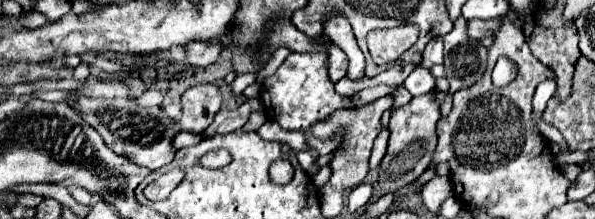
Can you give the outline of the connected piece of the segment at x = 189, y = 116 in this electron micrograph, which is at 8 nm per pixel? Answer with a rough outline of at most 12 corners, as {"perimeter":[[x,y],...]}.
{"perimeter":[[213,84],[181,96],[177,126],[203,134],[219,112],[221,92]]}

